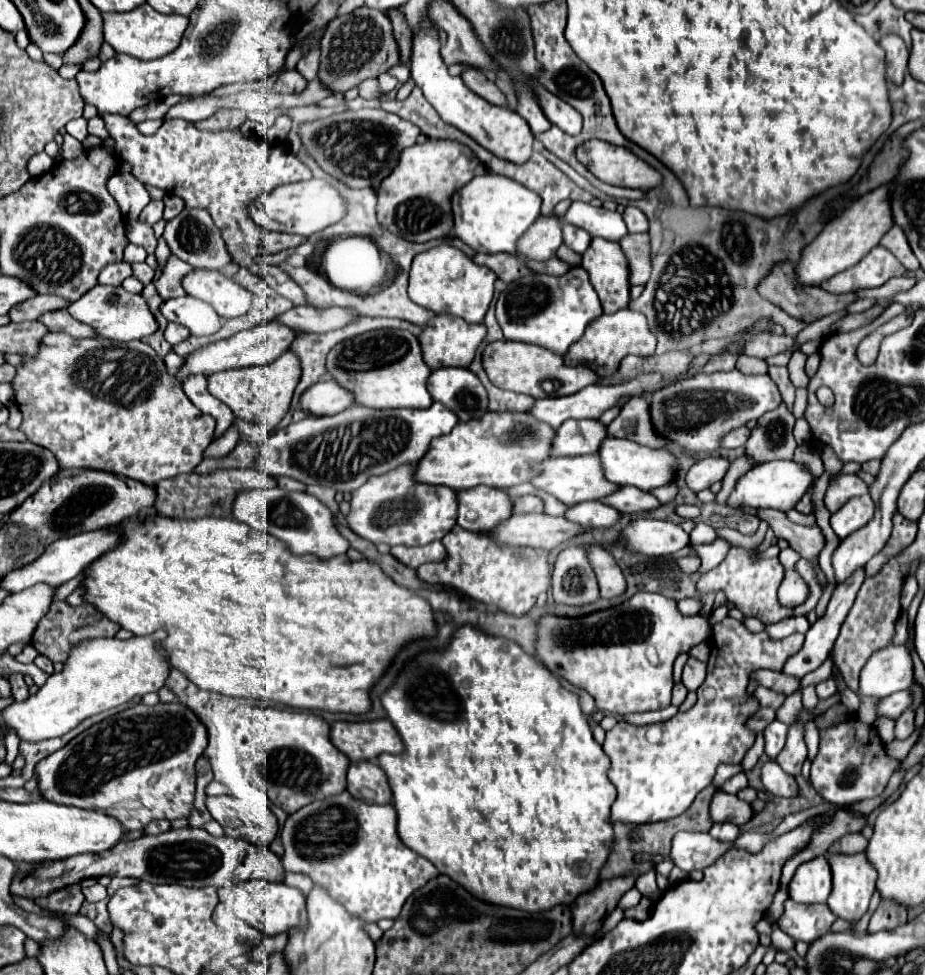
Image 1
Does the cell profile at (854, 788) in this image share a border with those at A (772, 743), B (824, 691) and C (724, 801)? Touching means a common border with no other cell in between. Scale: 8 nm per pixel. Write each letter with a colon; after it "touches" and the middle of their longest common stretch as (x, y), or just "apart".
A: apart
B: apart
C: apart

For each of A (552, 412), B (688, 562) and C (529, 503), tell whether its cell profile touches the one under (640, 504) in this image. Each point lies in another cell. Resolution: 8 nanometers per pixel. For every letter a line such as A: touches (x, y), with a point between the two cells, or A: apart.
A: apart
B: apart
C: apart

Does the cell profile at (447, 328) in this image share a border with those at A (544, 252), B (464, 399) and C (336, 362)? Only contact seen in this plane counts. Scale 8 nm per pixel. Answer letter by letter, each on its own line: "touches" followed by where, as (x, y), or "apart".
A: apart
B: touches (450, 366)
C: touches (423, 355)

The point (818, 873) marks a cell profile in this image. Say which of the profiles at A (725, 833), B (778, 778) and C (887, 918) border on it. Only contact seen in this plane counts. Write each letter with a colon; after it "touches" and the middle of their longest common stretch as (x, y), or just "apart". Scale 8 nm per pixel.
A: apart
B: apart
C: apart

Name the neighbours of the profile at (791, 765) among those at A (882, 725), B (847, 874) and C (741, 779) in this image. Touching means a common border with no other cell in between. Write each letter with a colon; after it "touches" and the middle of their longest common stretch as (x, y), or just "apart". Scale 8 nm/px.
A: apart
B: apart
C: apart

